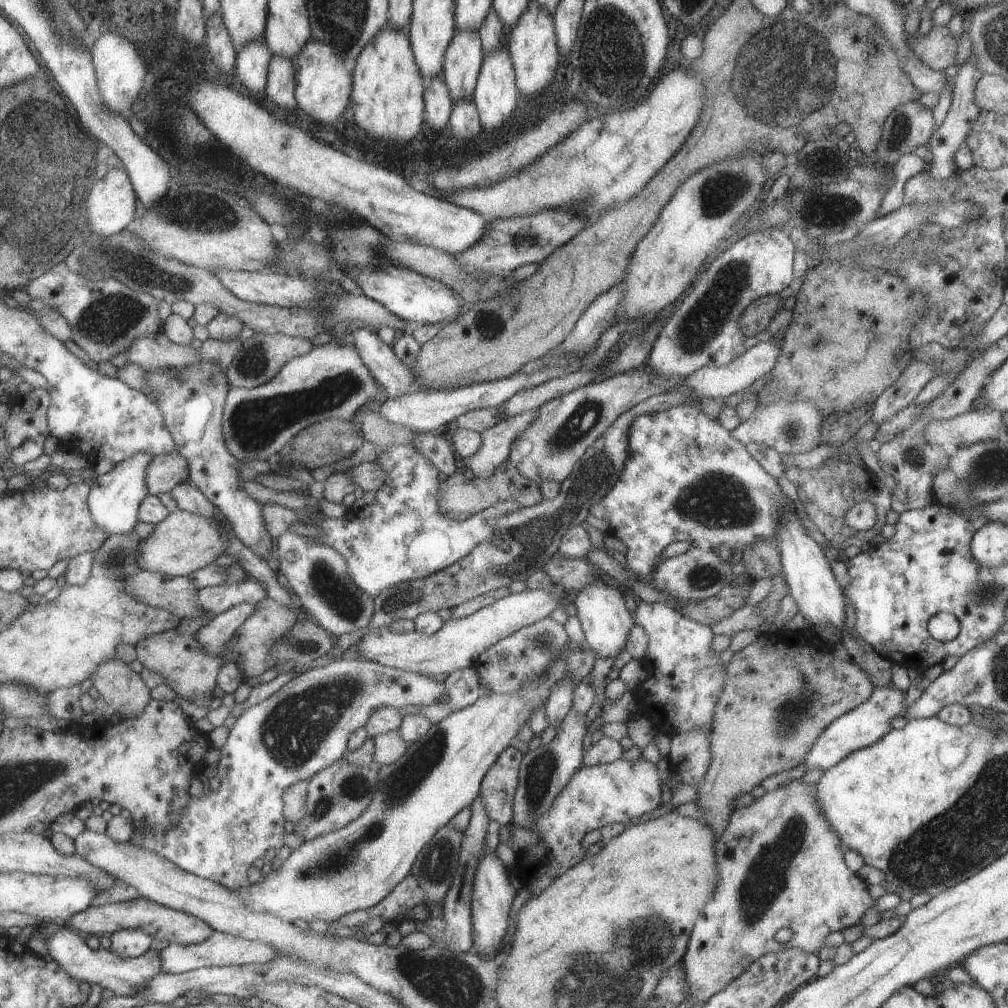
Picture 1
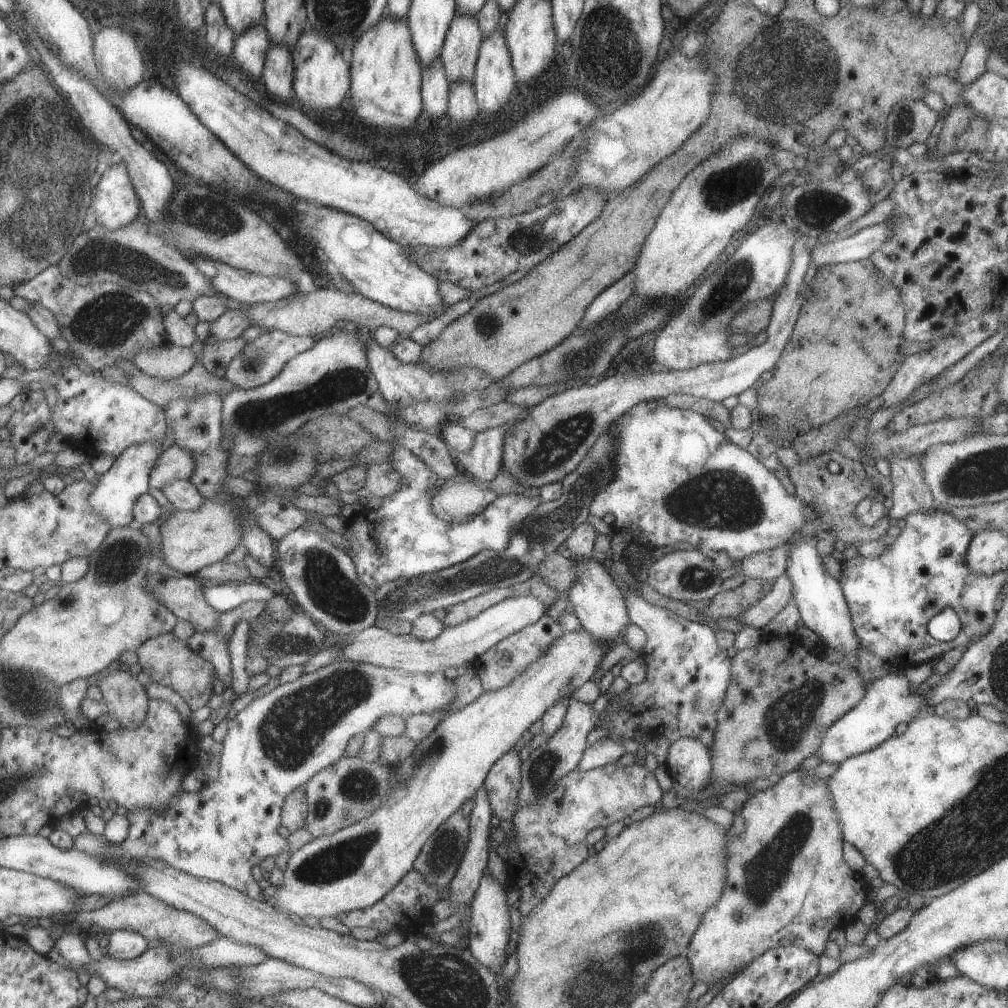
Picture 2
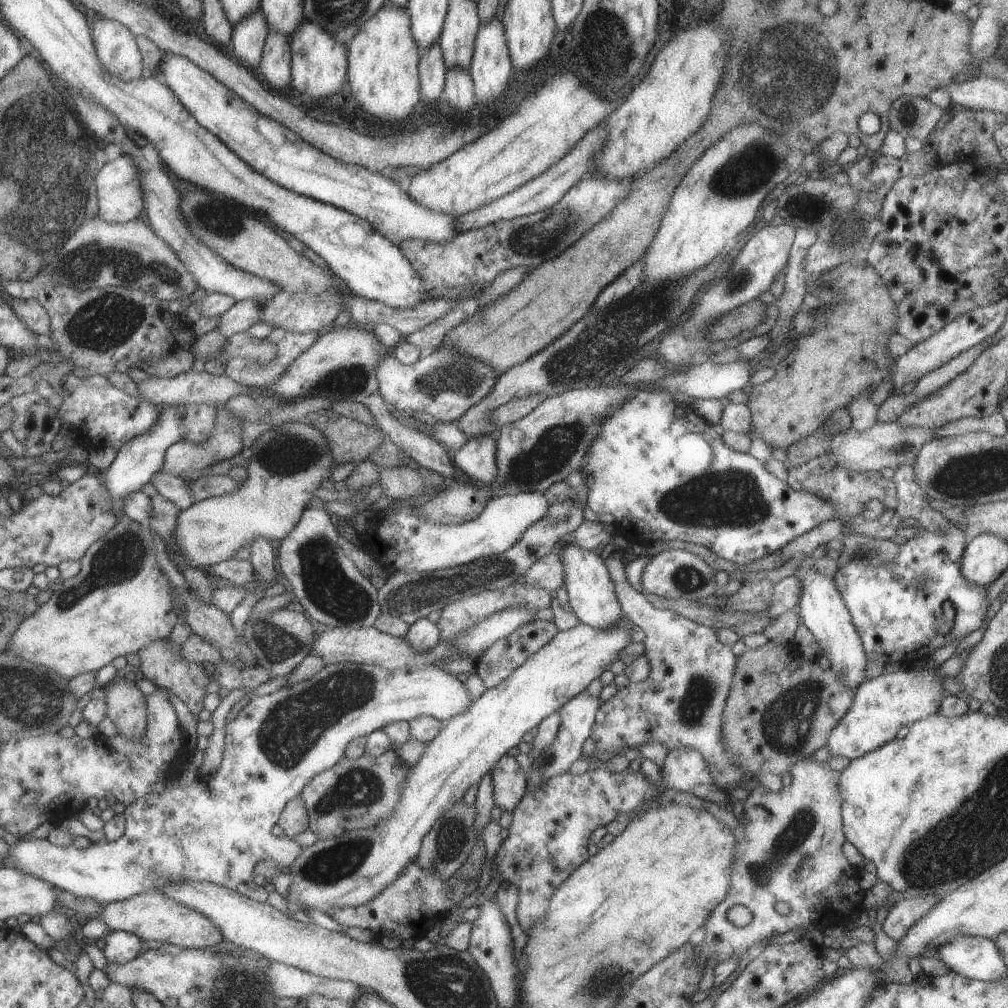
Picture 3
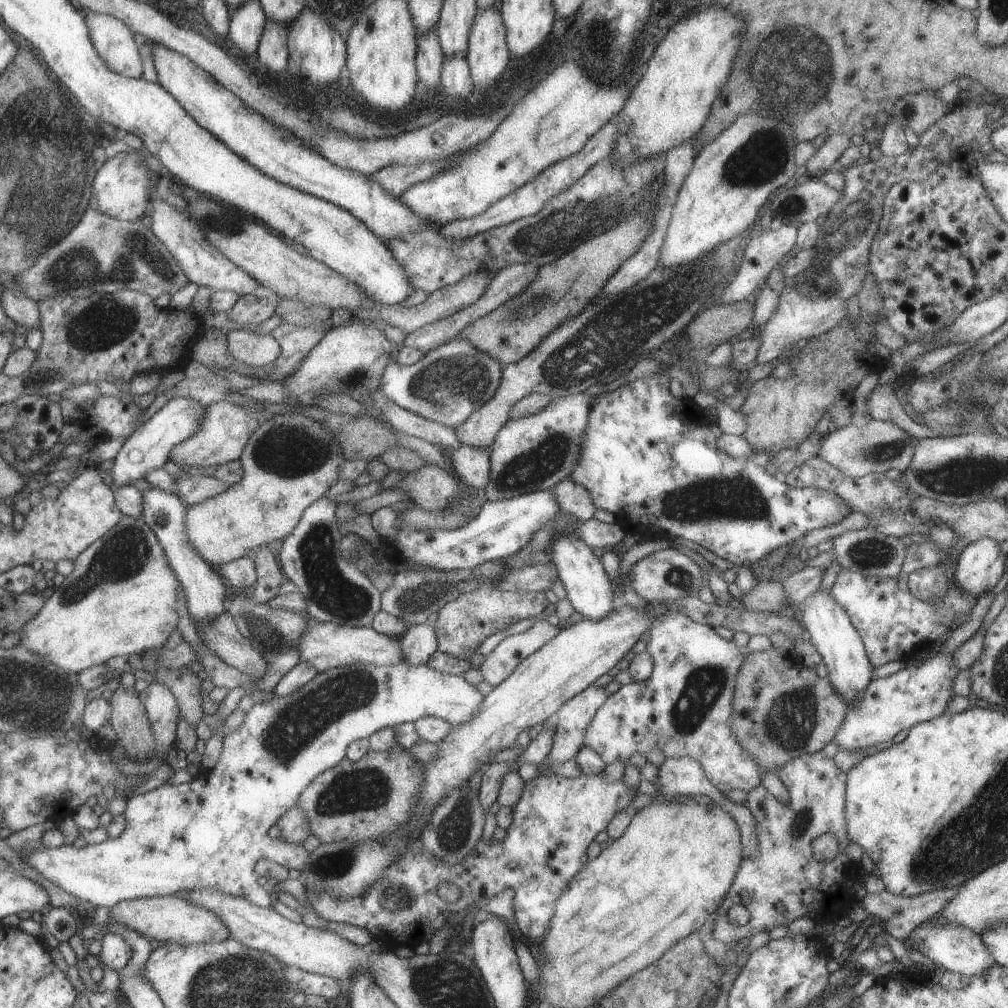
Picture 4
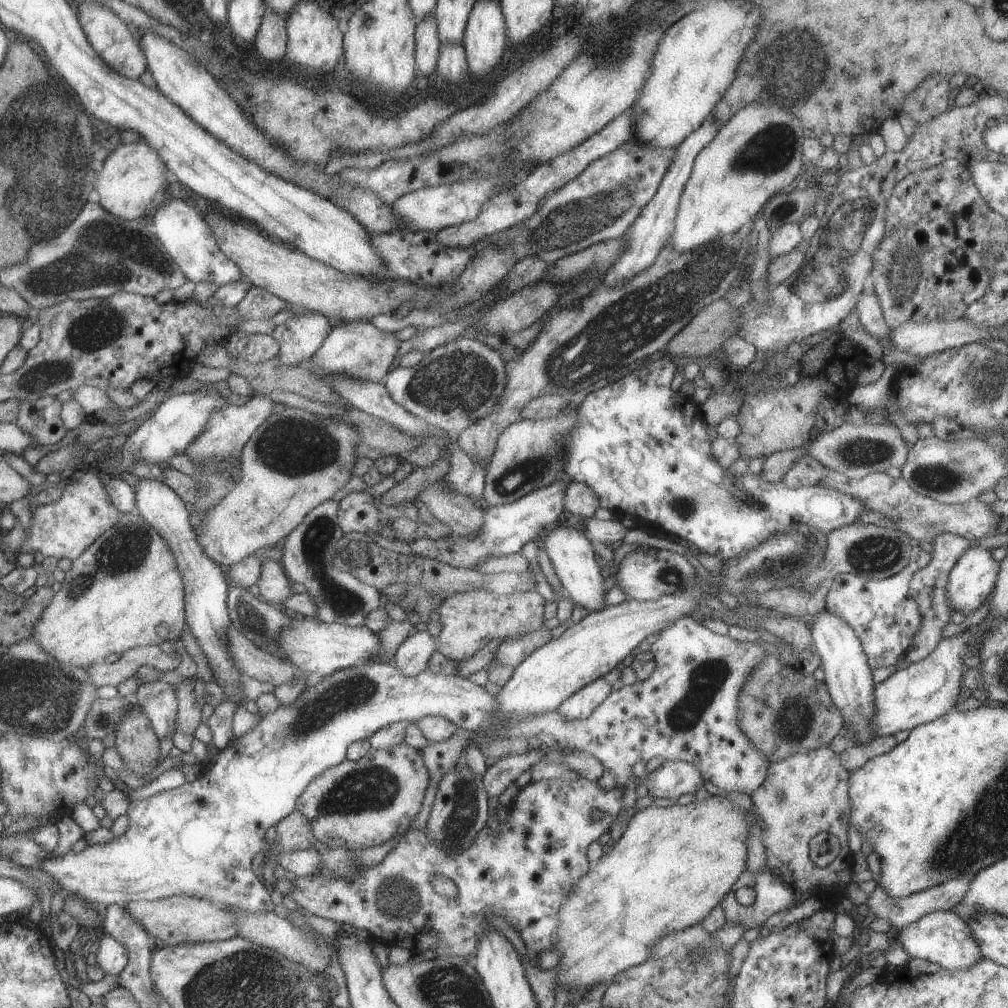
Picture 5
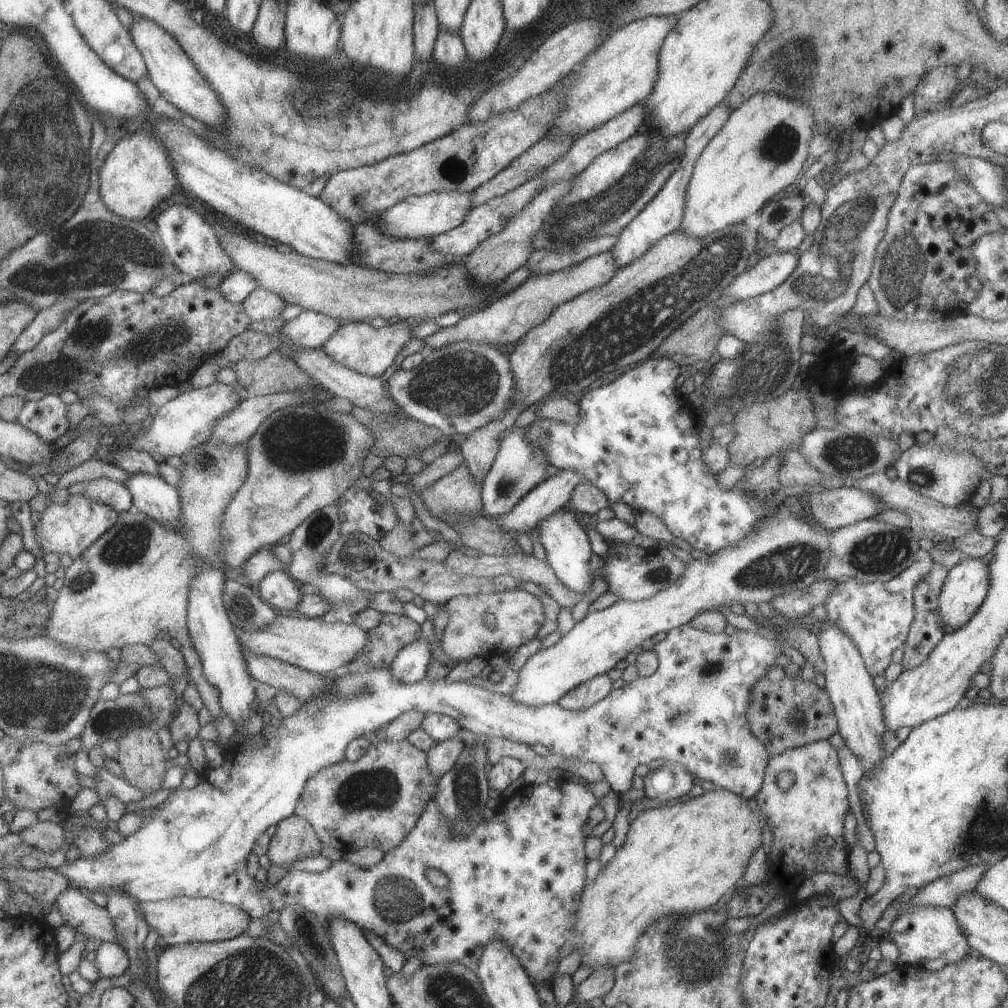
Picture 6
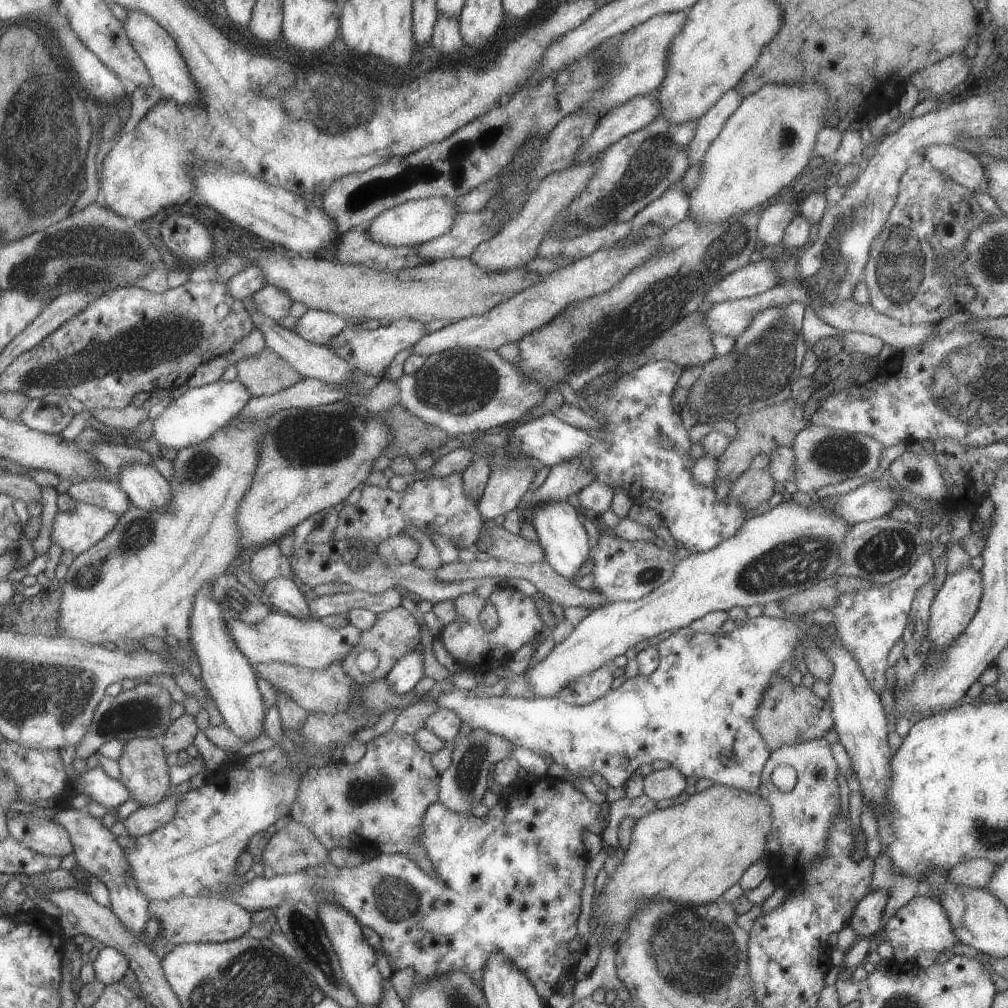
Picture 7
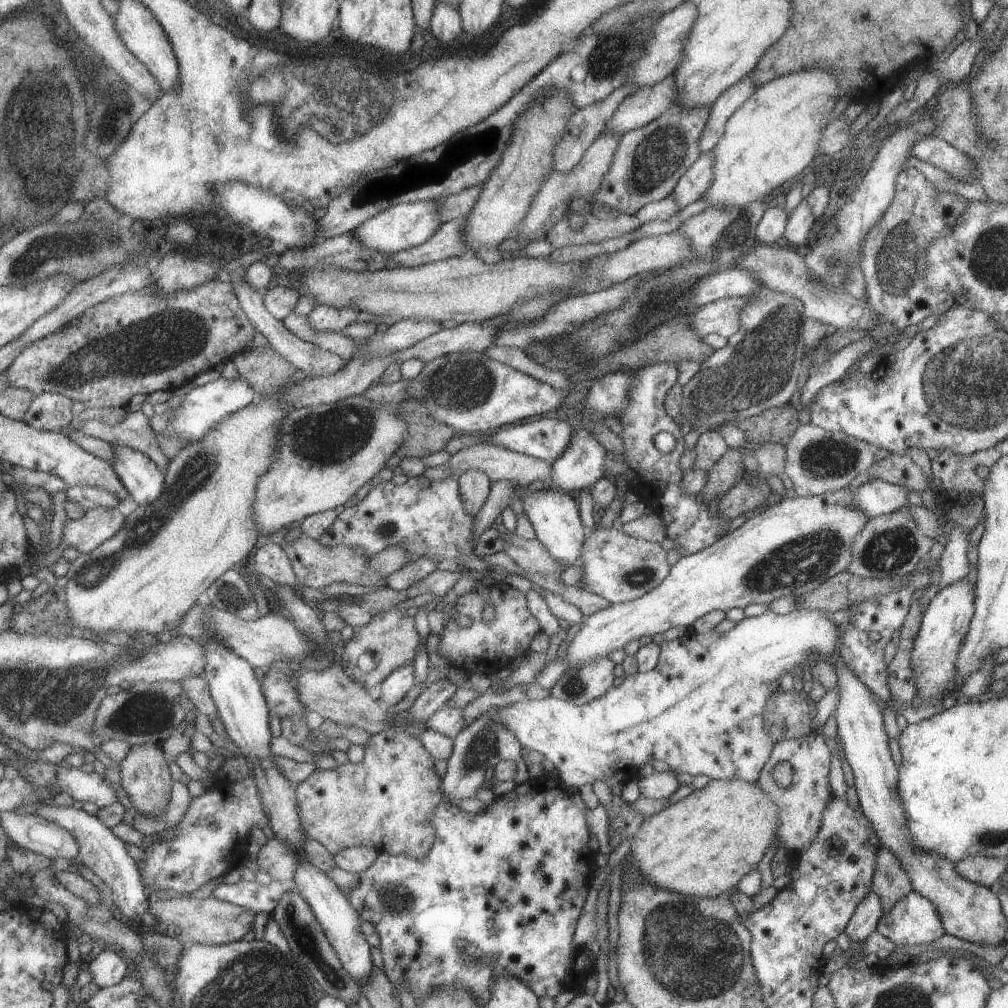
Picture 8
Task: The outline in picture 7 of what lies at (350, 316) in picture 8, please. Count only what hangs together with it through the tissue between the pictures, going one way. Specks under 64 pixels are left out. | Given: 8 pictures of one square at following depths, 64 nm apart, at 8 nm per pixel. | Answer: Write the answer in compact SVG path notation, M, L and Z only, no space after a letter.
M307 309L297 319L297 324L292 331L311 344L325 345L329 338L334 337L349 325L349 318L345 318L341 314L333 314L319 309Z

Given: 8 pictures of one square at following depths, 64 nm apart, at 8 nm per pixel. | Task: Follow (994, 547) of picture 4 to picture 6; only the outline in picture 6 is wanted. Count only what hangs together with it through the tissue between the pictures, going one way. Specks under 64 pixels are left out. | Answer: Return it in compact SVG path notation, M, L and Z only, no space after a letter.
M968 556L967 560L962 560L956 565L953 565L945 576L945 580L943 581L943 584L941 586L941 590L939 592L937 600L937 616L939 616L941 624L943 624L943 628L941 628L943 634L949 634L949 632L944 632L944 629L946 627L951 628L952 632L955 632L955 630L959 630L959 628L961 628L977 612L988 590L989 566L987 566L987 563L983 562L980 557L975 558Z

